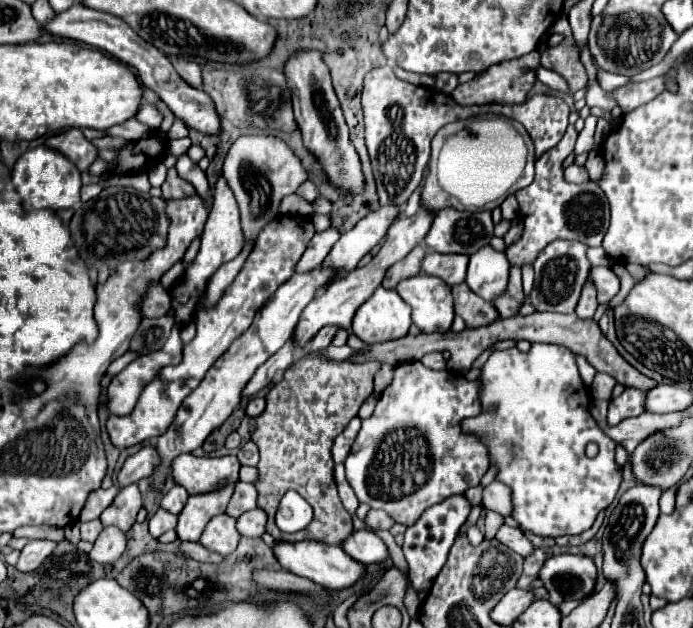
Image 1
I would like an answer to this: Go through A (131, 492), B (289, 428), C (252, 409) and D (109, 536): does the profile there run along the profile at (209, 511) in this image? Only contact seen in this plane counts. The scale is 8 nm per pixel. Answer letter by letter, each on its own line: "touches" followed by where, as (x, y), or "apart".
A: apart
B: apart
C: apart
D: apart

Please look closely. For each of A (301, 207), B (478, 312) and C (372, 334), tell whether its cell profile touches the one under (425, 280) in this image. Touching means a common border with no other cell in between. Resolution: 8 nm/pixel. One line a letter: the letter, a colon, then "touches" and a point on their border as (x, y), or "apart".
A: apart
B: touches (452, 301)
C: touches (405, 302)

